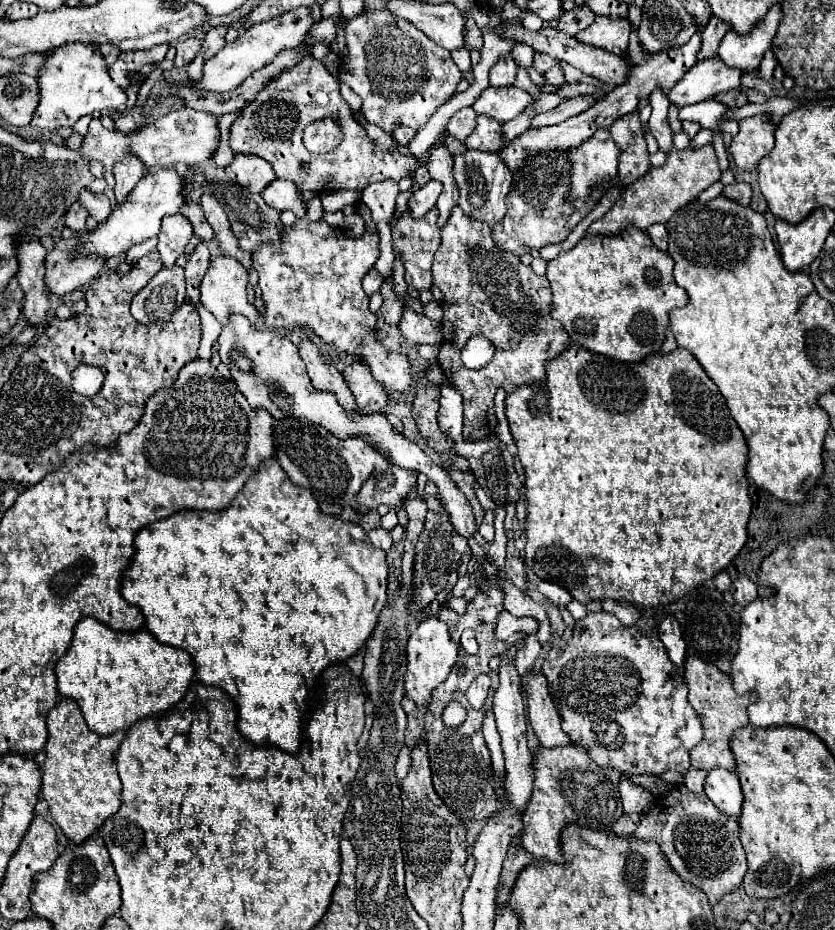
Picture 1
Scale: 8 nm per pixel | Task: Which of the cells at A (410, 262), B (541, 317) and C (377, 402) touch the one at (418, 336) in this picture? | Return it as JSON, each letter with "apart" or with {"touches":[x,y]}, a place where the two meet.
{"A":"apart","B":{"touches":[442,334]},"C":"apart"}

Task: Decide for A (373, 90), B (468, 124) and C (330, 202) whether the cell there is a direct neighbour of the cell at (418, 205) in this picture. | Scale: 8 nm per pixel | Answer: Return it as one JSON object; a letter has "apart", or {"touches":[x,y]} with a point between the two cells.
{"A":"apart","B":"apart","C":"apart"}

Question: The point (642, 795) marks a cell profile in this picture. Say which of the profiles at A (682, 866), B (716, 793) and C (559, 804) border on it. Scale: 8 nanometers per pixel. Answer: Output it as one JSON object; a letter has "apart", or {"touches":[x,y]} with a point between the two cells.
{"A":{"touches":[650,809]},"B":"apart","C":{"touches":[620,795]}}

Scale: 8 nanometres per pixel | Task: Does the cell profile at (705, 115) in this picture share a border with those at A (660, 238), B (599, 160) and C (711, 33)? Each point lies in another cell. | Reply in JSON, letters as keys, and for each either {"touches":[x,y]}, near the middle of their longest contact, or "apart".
{"A":"apart","B":"apart","C":"apart"}

